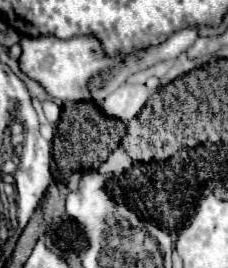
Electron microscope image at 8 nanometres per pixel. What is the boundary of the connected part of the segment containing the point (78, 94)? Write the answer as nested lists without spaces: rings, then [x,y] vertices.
[[[188,27],[174,33],[164,45],[148,49],[134,57],[116,57],[108,59],[100,51],[100,43],[94,37],[74,37],[74,39],[56,39],[56,37],[22,37],[22,55],[18,59],[20,69],[32,81],[40,83],[50,99],[58,99],[62,103],[70,101],[102,101],[108,93],[118,89],[128,75],[154,65],[160,59],[174,59],[182,51],[186,51],[198,37],[198,29]]]

